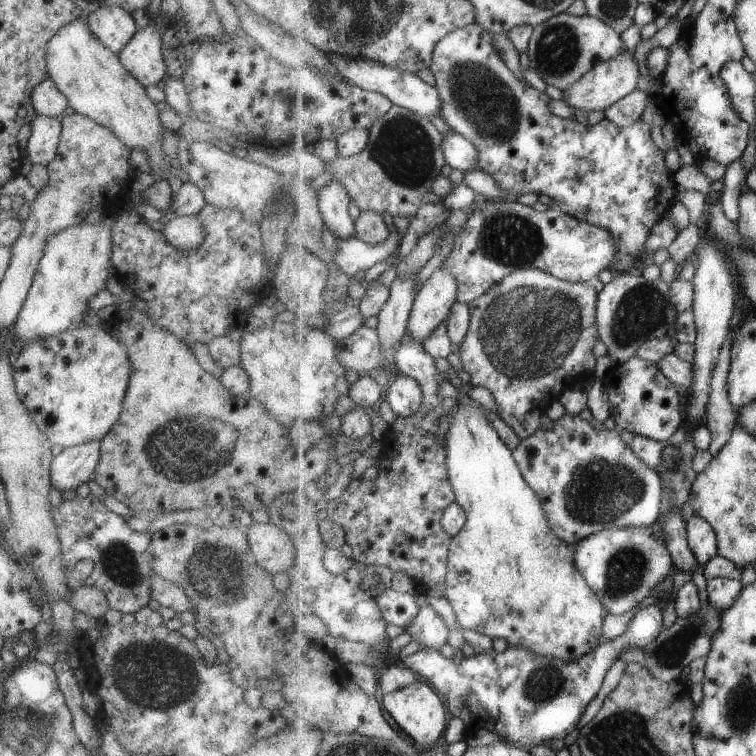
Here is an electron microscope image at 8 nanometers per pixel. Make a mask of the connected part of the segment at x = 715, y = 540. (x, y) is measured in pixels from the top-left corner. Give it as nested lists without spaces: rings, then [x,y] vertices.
[[[694,514],[689,520],[689,541],[699,562],[706,565],[719,555],[719,534],[709,520]]]

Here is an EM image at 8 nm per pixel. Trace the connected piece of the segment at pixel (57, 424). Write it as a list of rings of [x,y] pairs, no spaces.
[[[84,323],[78,328],[70,328],[52,334],[48,338],[38,338],[20,352],[13,367],[16,392],[22,404],[36,426],[53,445],[60,444],[68,448],[92,440],[101,441],[110,432],[112,425],[116,424],[116,420],[124,410],[123,404],[131,372],[130,358],[126,346],[103,327]]]

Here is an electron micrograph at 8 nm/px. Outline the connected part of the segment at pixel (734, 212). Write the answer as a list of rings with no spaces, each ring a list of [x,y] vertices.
[[[744,158],[736,160],[731,164],[725,174],[725,186],[723,190],[722,202],[725,205],[725,211],[734,225],[740,222],[741,214],[741,197],[744,194],[744,184],[748,182],[750,170],[746,168]]]

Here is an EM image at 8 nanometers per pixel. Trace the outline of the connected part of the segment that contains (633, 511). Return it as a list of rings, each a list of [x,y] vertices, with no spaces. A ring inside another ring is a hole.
[[[564,415],[550,430],[540,428],[534,436],[523,440],[514,452],[524,478],[543,500],[552,528],[566,542],[579,545],[589,536],[613,527],[656,525],[658,518],[662,516],[664,502],[664,484],[659,471],[648,466],[634,452],[633,445],[622,440],[617,429],[610,430],[596,418],[584,420],[579,415]]]

